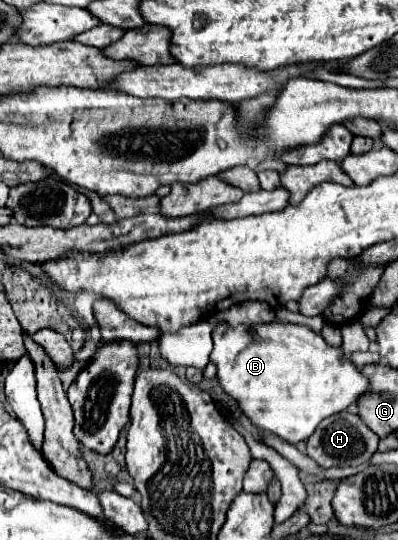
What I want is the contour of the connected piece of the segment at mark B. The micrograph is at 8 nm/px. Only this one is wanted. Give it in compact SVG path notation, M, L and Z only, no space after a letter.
M225 322L213 330L213 352L211 362L217 366L217 378L223 390L235 398L239 410L257 426L279 438L297 444L305 442L321 420L347 410L351 404L369 392L369 380L357 370L357 366L343 354L341 348L329 346L321 334L315 334L307 326L269 322L255 328L237 326L233 330Z

